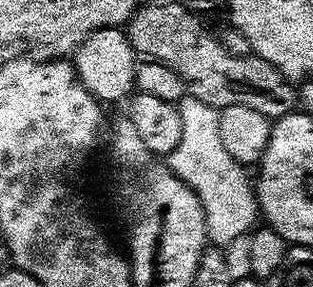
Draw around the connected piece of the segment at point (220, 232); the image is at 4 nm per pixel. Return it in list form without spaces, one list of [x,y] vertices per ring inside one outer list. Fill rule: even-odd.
[[[217,148],[214,154],[199,155],[197,162],[185,158],[185,153],[184,149],[180,149],[171,155],[171,169],[178,180],[185,182],[202,202],[209,225],[210,243],[217,248],[226,248],[258,225],[259,203],[254,183],[249,183],[249,178],[245,175],[248,174],[246,167],[236,162],[231,152],[223,148]]]

